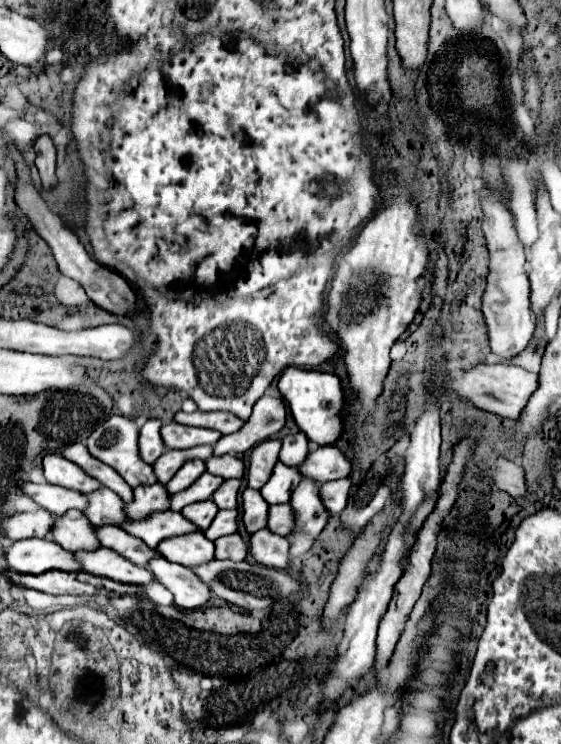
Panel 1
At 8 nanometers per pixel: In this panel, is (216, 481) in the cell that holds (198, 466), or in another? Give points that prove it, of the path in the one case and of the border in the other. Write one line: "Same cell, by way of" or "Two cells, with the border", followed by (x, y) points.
Two cells, with the border (171, 495), (183, 492), (207, 471)

